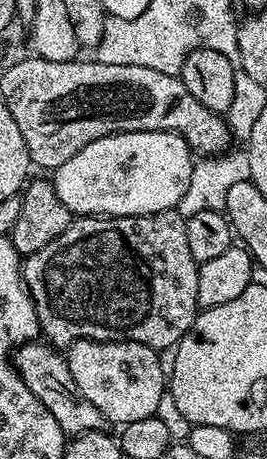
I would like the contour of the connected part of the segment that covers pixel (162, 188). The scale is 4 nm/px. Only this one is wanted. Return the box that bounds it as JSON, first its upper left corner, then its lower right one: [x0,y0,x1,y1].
[64,130,195,218]

